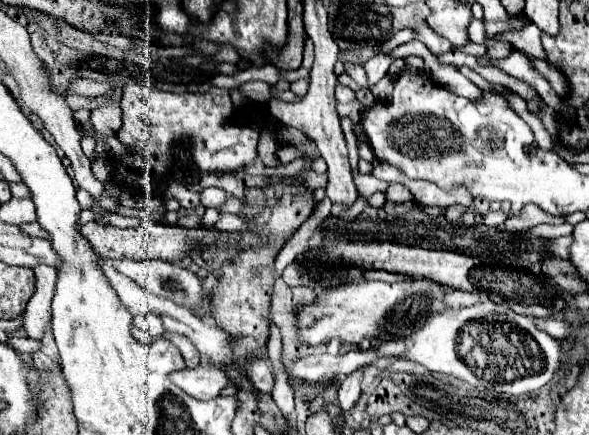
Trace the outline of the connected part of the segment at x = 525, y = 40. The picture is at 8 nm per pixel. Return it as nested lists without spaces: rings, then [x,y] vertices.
[[[529,21],[521,31],[503,33],[503,35],[499,35],[497,39],[507,39],[507,41],[511,41],[511,45],[513,45],[515,49],[521,49],[521,51],[525,51],[525,53],[531,55],[531,57],[549,61],[549,59],[547,59],[547,53],[545,53],[545,49],[543,49],[543,43],[541,43],[539,27],[535,27],[533,21]]]

